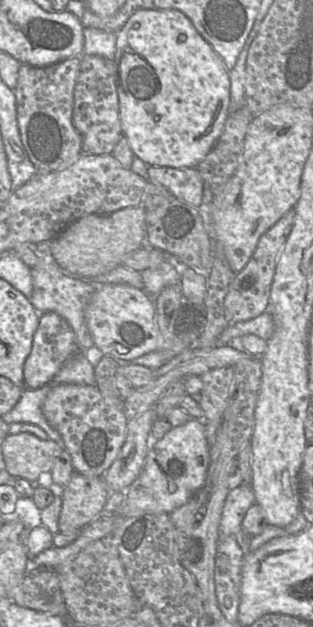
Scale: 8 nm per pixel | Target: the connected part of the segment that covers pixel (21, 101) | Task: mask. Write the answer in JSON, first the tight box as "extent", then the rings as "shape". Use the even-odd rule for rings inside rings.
{"extent":[16,56,82,172],"shape":[[[81,56],[44,67],[21,64],[16,97],[17,123],[21,141],[37,172],[60,171],[75,163],[82,152],[81,136],[73,124],[74,88]]]}

